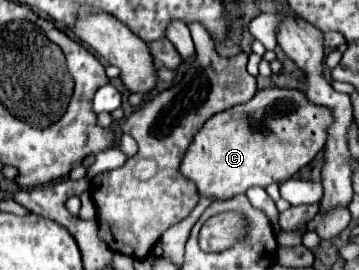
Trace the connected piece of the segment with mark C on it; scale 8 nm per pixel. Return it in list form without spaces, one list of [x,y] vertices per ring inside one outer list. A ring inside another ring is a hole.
[[[278,87],[262,89],[248,103],[234,105],[210,117],[202,125],[180,163],[180,173],[196,185],[200,197],[212,197],[216,201],[232,199],[240,193],[246,193],[254,185],[268,187],[270,183],[282,183],[292,179],[318,155],[326,143],[326,125],[330,125],[330,109],[310,105],[302,91]]]

